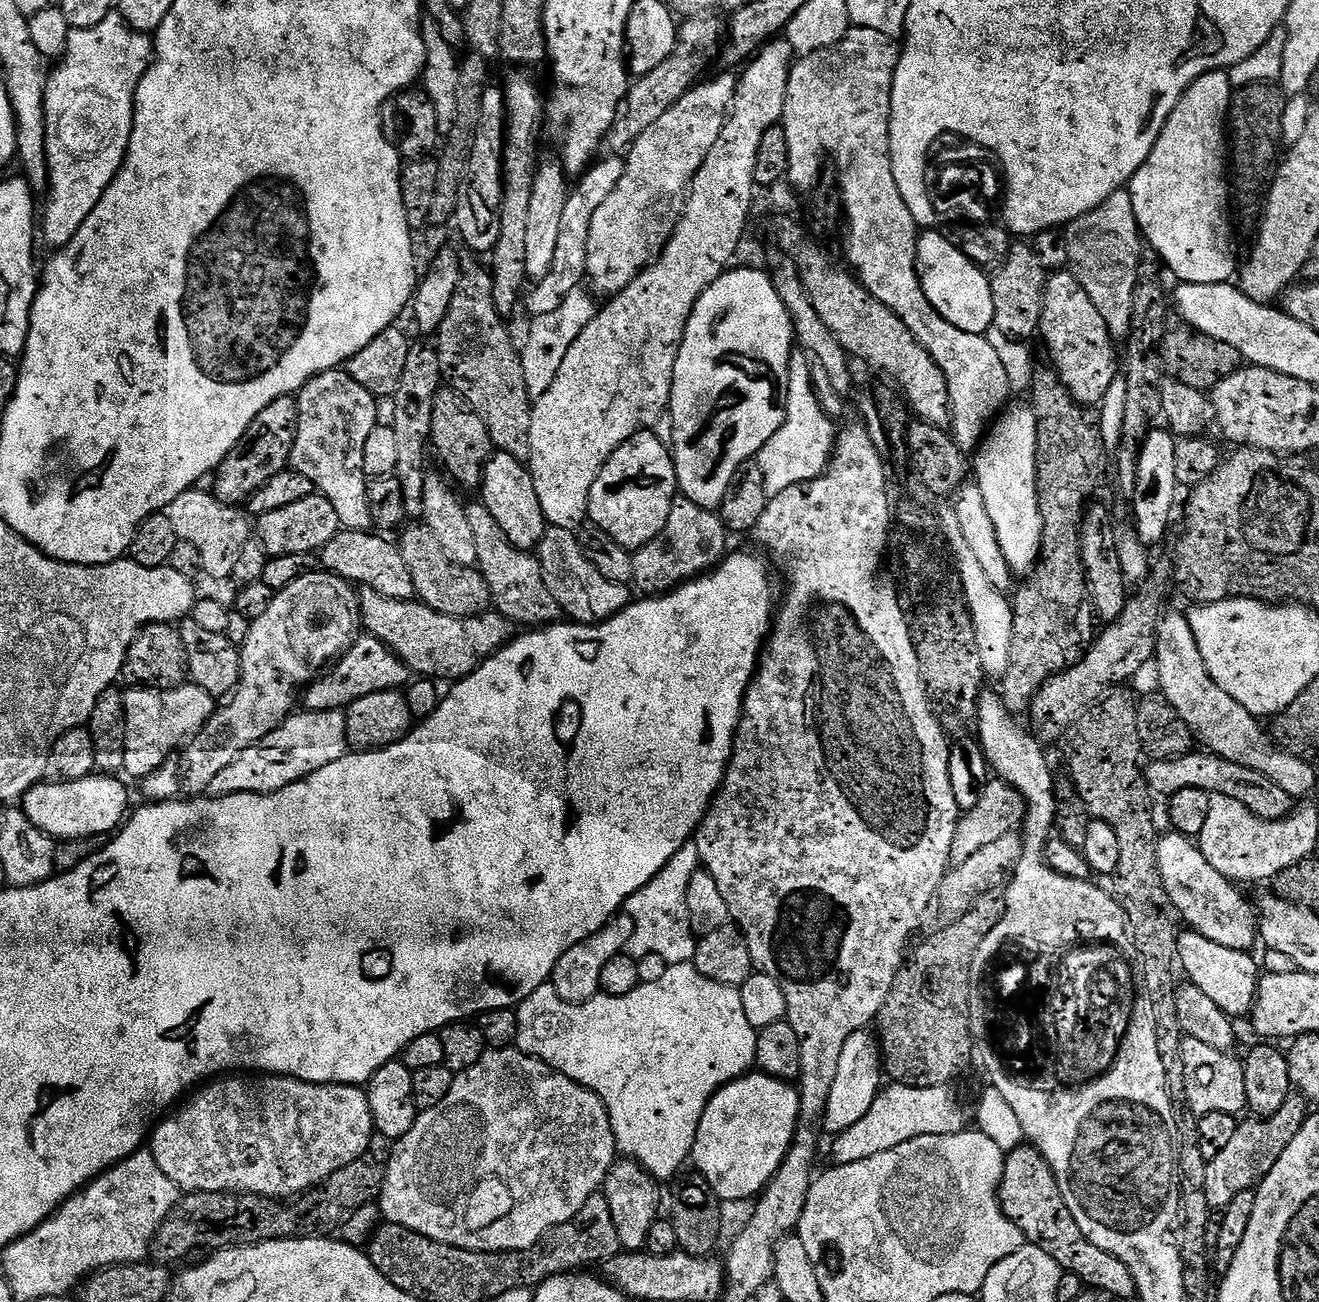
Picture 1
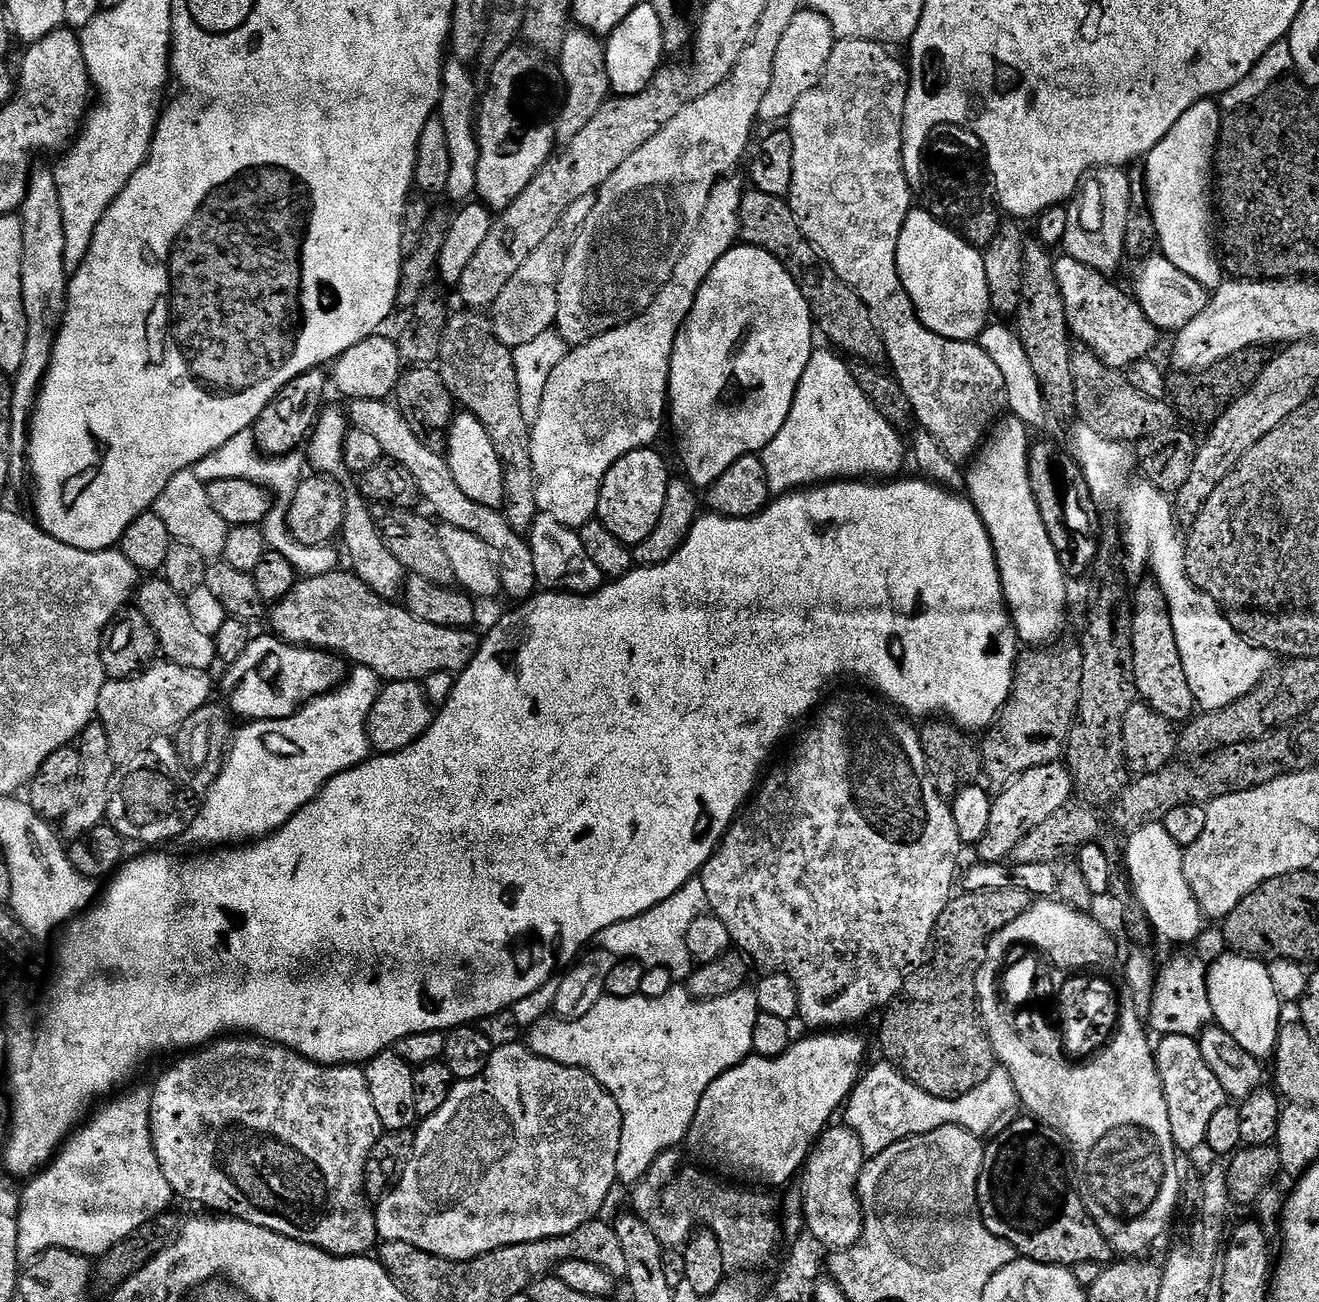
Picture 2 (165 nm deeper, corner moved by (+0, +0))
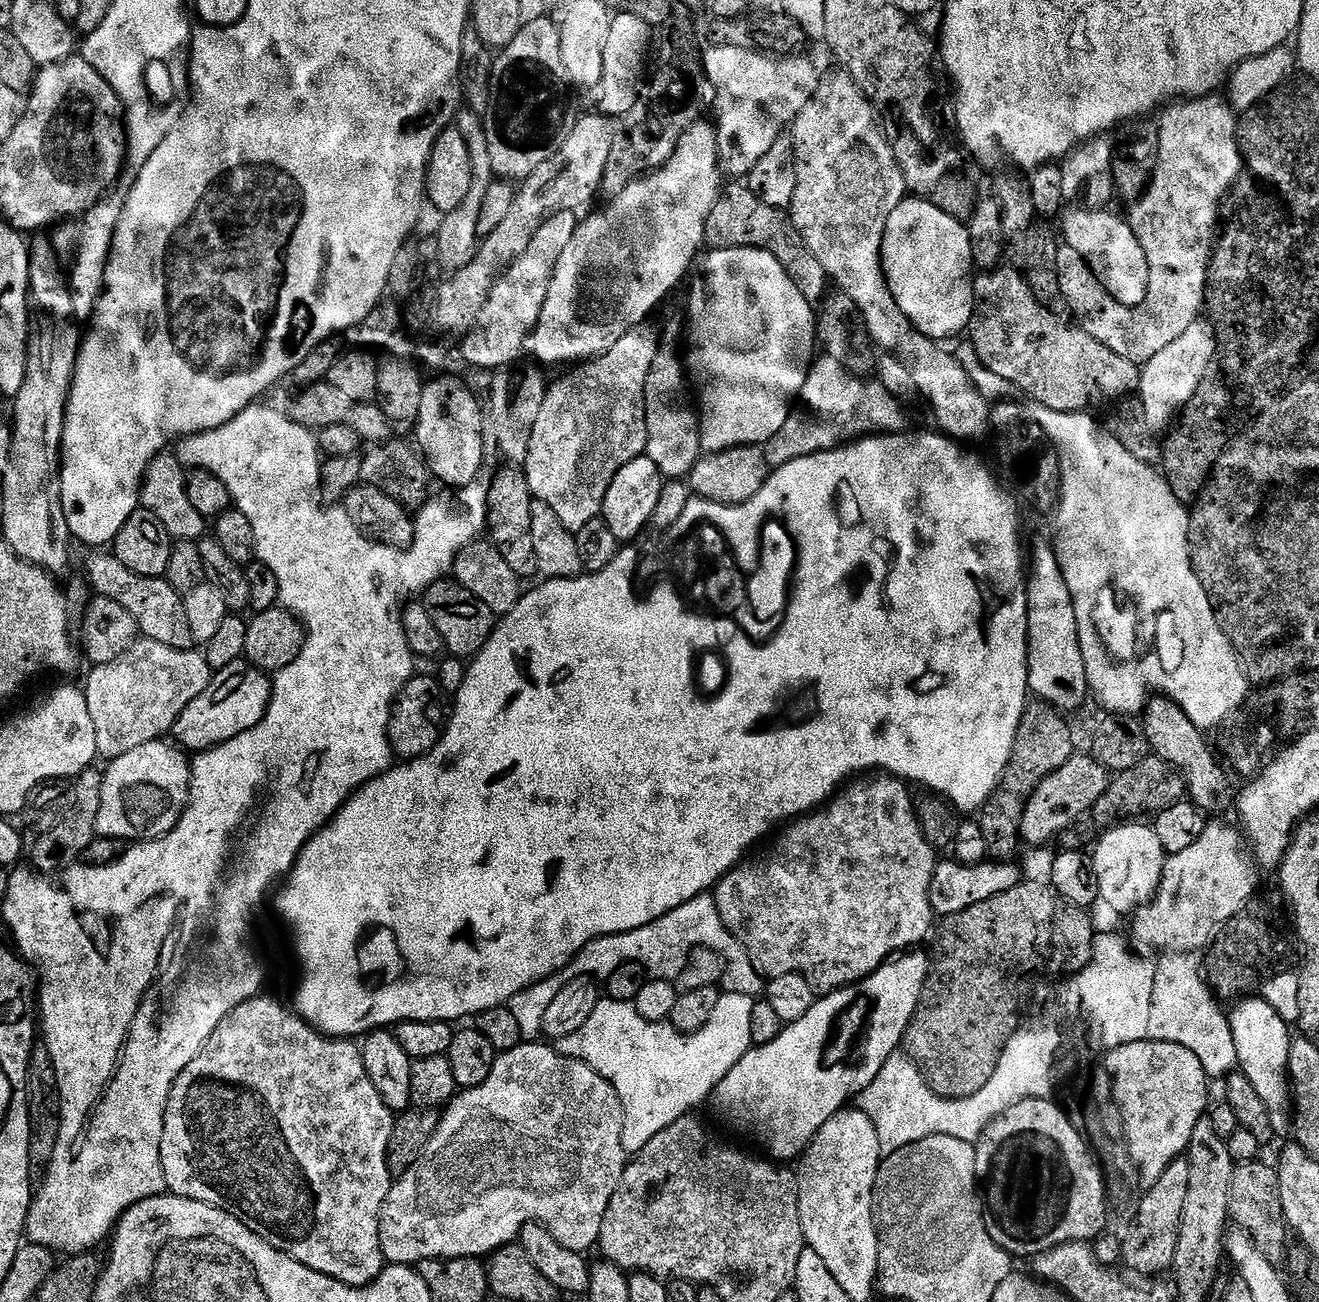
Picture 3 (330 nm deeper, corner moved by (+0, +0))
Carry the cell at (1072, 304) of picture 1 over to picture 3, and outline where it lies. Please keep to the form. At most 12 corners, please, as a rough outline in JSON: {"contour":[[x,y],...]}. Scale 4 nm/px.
{"contour":[[1223,95],[1159,113],[1126,216],[1150,266],[1122,306],[1058,248],[1069,313],[1141,366],[1201,319],[1244,166]]}

